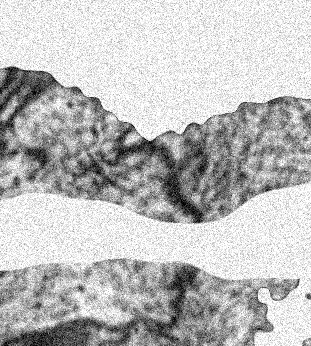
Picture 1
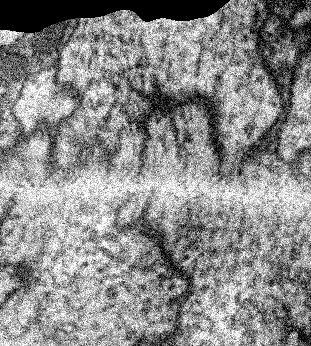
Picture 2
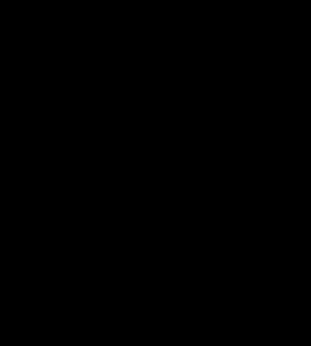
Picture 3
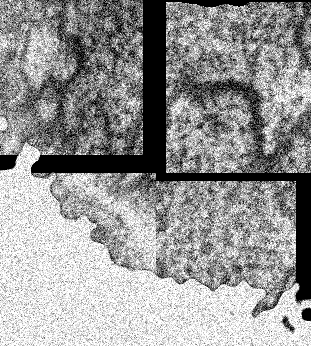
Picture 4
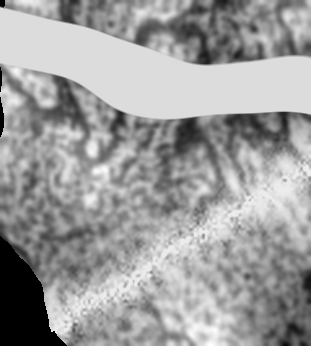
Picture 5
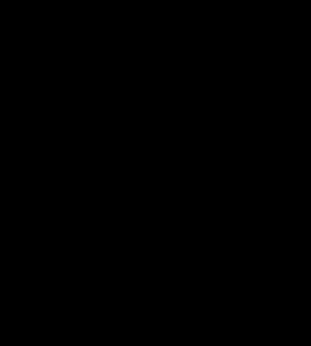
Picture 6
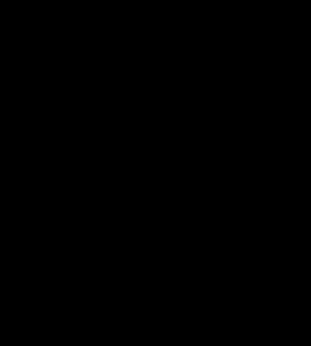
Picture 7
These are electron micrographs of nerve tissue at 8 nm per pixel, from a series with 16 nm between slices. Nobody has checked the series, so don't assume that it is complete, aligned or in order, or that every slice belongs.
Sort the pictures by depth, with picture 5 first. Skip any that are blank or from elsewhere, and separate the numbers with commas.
5, 2, 4, 1

